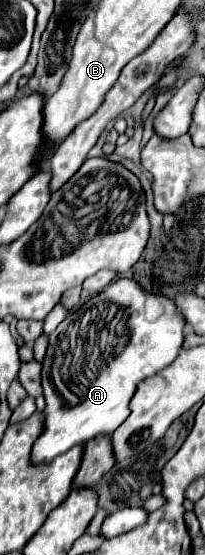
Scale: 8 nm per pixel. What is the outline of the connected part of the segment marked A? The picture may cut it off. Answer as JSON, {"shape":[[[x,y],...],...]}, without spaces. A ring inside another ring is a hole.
{"shape":[[[118,278],[106,286],[100,294],[94,294],[76,312],[68,314],[58,328],[50,334],[50,344],[42,360],[42,388],[46,398],[42,434],[32,446],[32,462],[48,464],[56,456],[68,452],[74,446],[84,446],[98,434],[112,434],[130,414],[128,402],[136,390],[136,384],[166,366],[178,356],[182,348],[182,328],[186,320],[178,314],[176,304],[170,298],[148,294],[136,280]]]}

